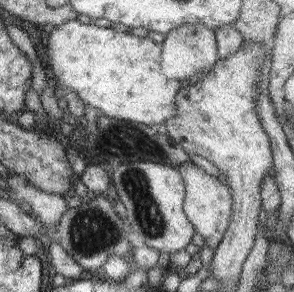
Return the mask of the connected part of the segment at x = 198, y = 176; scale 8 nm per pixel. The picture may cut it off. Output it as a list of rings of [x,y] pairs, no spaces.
[[[191,161],[183,162],[178,166],[179,174],[185,184],[184,200],[182,202],[182,211],[194,232],[203,237],[204,244],[214,249],[224,236],[231,218],[231,190],[225,183],[219,182],[217,177],[208,175]]]

